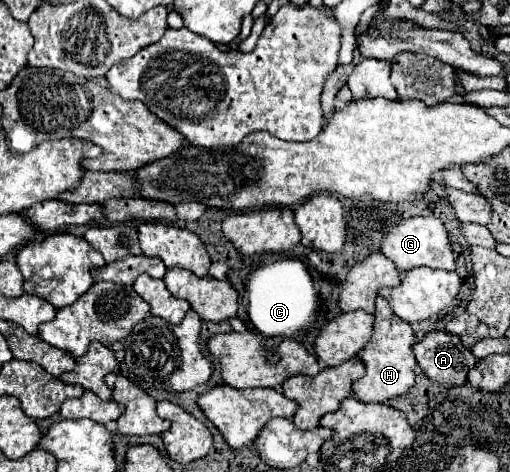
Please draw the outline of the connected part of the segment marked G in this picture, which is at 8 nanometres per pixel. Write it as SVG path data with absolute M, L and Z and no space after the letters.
M409 218L395 226L381 242L381 252L397 264L399 270L413 270L417 266L429 266L429 268L443 268L443 270L455 270L455 256L453 246L449 240L449 232L439 218Z

